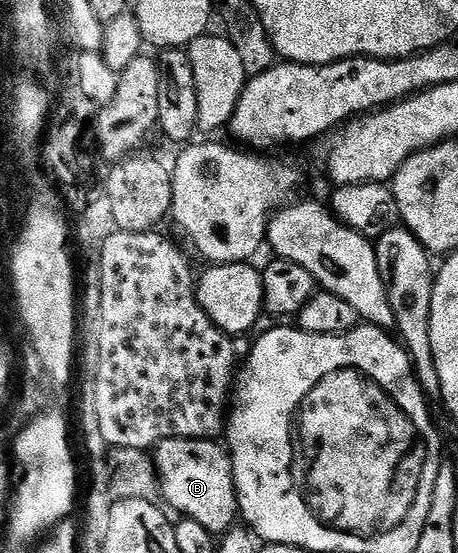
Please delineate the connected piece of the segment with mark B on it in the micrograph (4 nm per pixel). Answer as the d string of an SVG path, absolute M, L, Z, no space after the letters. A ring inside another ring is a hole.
M167 439L156 444L154 462L164 500L173 512L181 511L181 516L198 521L202 529L225 533L237 522L240 503L236 500L232 456L218 444L210 439Z

